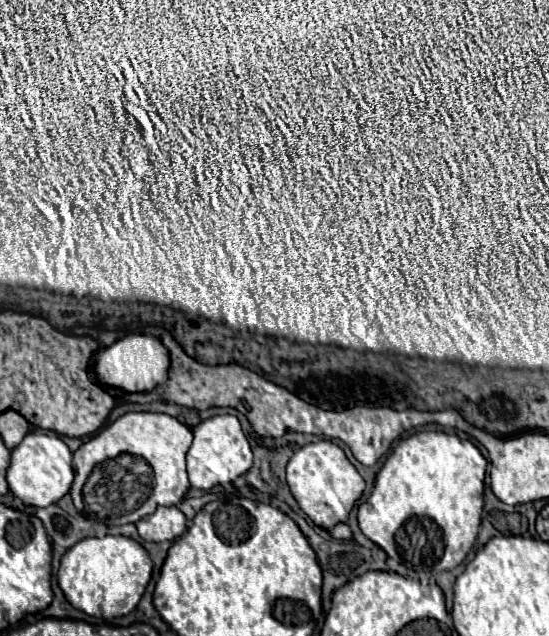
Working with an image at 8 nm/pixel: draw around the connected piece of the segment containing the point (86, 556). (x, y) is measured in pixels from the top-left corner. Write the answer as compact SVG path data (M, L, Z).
M125 536L85 538L65 552L59 568L59 586L73 608L97 618L117 618L135 610L149 580L153 562L147 550Z

